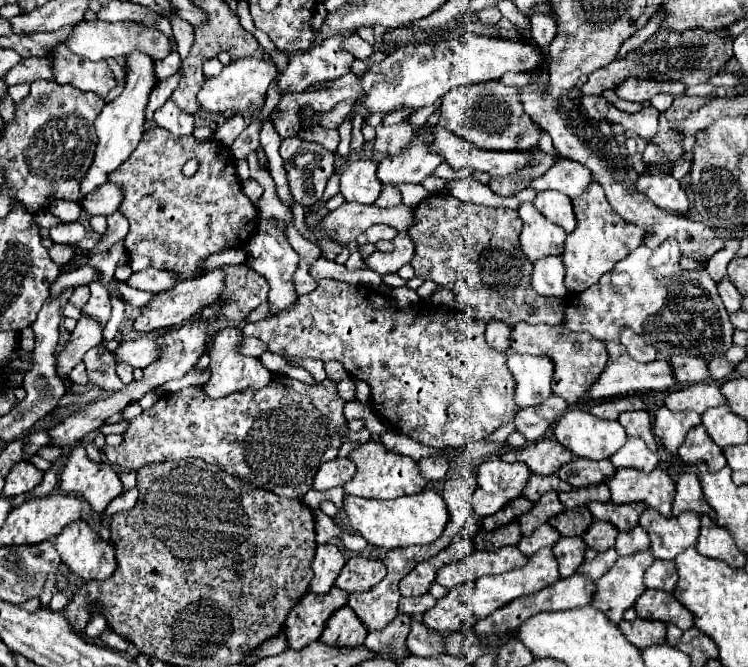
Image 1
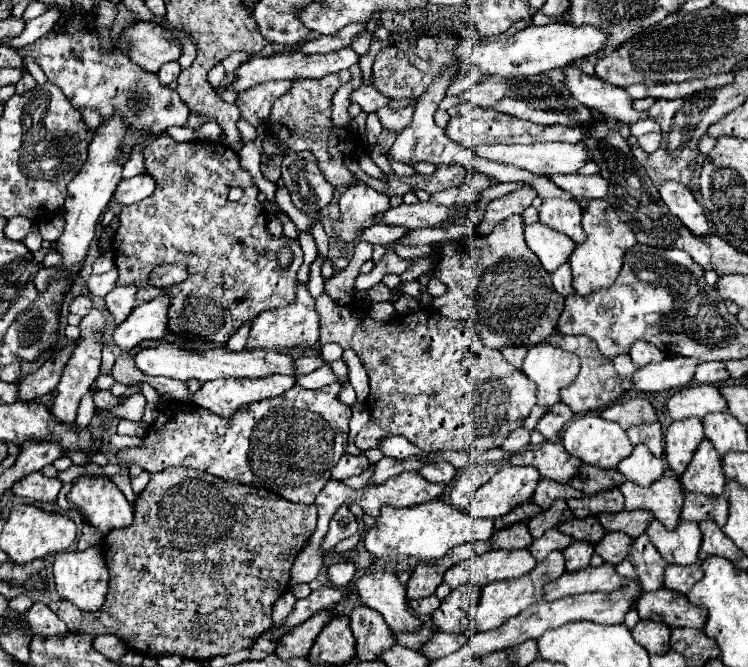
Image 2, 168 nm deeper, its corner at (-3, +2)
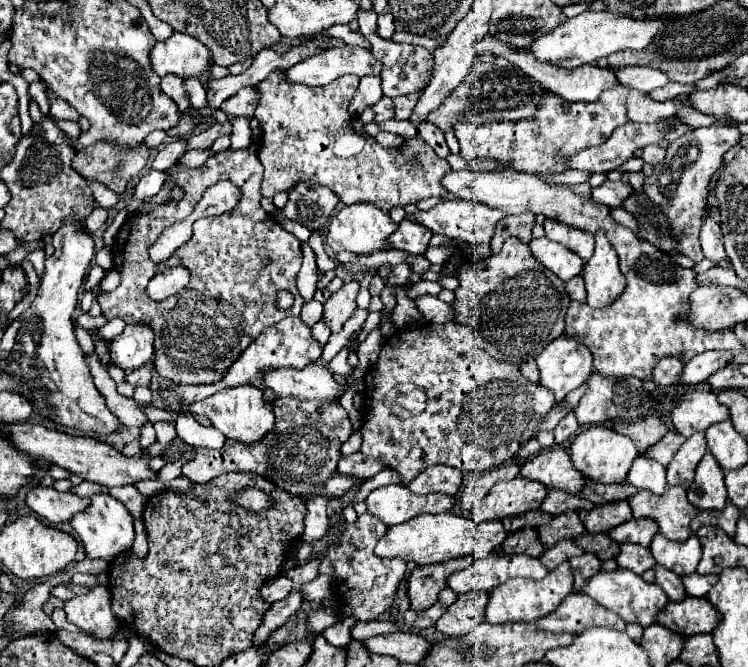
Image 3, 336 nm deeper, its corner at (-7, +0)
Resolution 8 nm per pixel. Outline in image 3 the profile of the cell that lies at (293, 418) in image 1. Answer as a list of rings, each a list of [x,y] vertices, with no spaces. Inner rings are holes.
[[[277,398],[273,402],[275,410],[275,432],[253,446],[245,446],[243,442],[227,440],[221,450],[193,448],[183,440],[173,440],[173,450],[193,450],[195,460],[183,466],[183,476],[187,476],[195,484],[205,484],[215,476],[225,472],[255,472],[265,480],[277,484],[291,496],[301,496],[315,492],[325,480],[329,480],[341,458],[341,444],[349,438],[351,422],[343,406],[333,406],[325,402],[301,402],[295,398]]]

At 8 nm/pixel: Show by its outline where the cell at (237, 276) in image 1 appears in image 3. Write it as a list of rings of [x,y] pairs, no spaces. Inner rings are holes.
[[[253,146],[243,148],[243,150],[225,150],[219,152],[215,156],[211,156],[203,168],[183,168],[183,166],[175,166],[173,174],[167,172],[169,178],[175,180],[175,186],[181,186],[185,190],[185,198],[181,202],[165,202],[161,206],[157,206],[153,212],[149,214],[131,214],[127,218],[127,222],[121,226],[119,234],[117,234],[117,242],[121,248],[113,248],[113,260],[115,260],[115,270],[121,274],[121,284],[117,286],[117,290],[113,292],[101,292],[97,296],[101,312],[107,318],[123,318],[125,324],[133,324],[133,322],[141,322],[147,324],[153,334],[155,334],[155,370],[161,378],[171,380],[175,384],[215,384],[219,382],[229,366],[243,354],[243,350],[257,338],[257,334],[261,334],[261,330],[265,330],[267,326],[273,326],[277,320],[287,318],[287,316],[299,316],[301,306],[303,306],[303,298],[299,296],[297,288],[295,288],[295,278],[297,272],[301,268],[301,244],[299,240],[289,234],[287,230],[283,230],[277,222],[269,222],[269,214],[261,208],[261,194],[259,194],[259,186],[261,186],[261,176],[263,176],[263,166],[257,158],[257,152]],[[219,180],[231,180],[235,186],[239,186],[243,190],[243,198],[239,200],[239,204],[231,210],[225,212],[221,216],[211,216],[211,218],[203,218],[197,220],[193,224],[193,236],[189,242],[185,242],[181,248],[175,250],[175,254],[165,262],[165,264],[153,264],[149,260],[149,246],[153,246],[153,242],[157,240],[157,236],[171,224],[185,220],[195,204],[201,200],[203,192],[213,186]],[[163,266],[183,266],[189,270],[191,280],[185,286],[183,292],[179,292],[173,298],[165,298],[161,302],[155,302],[151,298],[147,298],[147,282],[159,274],[163,270]],[[281,290],[289,290],[295,298],[293,306],[289,310],[281,310],[277,308],[277,294]]]

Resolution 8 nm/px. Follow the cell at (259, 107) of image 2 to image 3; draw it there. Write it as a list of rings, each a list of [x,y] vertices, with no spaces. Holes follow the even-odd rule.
[[[253,86],[245,88],[245,90],[239,90],[233,98],[225,100],[221,104],[221,110],[227,114],[227,116],[247,116],[247,118],[253,118],[253,110],[257,106],[257,90]]]

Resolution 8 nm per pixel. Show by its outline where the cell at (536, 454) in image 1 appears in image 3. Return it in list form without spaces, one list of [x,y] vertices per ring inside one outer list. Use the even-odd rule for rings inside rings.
[[[547,448],[523,462],[521,476],[537,480],[547,488],[565,490],[567,494],[579,494],[585,484],[585,478],[573,466],[569,454],[561,448]]]

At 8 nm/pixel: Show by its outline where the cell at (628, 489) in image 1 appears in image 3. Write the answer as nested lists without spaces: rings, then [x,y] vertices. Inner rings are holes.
[[[671,486],[665,494],[657,496],[653,492],[647,492],[647,490],[641,490],[637,492],[631,500],[629,500],[629,506],[633,510],[633,518],[653,518],[657,524],[659,524],[659,532],[667,538],[667,540],[673,540],[673,542],[683,542],[689,538],[691,534],[691,520],[697,516],[697,508],[693,504],[689,504],[687,500],[687,492],[685,488],[681,486]]]

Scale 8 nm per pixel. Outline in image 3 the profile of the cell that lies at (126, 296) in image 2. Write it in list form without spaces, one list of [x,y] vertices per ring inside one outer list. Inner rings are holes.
[[[111,318],[103,328],[99,328],[99,336],[111,342],[115,336],[123,332],[123,328],[125,328],[125,322],[121,322],[121,318]]]

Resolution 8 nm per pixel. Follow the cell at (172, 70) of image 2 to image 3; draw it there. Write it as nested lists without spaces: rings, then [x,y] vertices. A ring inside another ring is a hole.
[[[173,74],[165,76],[165,78],[161,80],[161,90],[163,90],[169,98],[173,98],[173,102],[177,102],[177,108],[179,108],[181,112],[185,112],[185,110],[191,106],[189,96],[187,96],[187,92],[185,92],[185,88],[183,88],[183,80],[181,80],[181,78],[177,78],[177,76],[173,76]]]

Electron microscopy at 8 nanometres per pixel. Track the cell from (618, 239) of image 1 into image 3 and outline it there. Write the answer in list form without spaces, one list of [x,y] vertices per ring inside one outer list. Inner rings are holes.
[[[597,232],[595,236],[595,254],[587,260],[583,278],[587,286],[587,304],[591,308],[613,304],[627,286],[625,276],[619,270],[617,254],[603,232]]]

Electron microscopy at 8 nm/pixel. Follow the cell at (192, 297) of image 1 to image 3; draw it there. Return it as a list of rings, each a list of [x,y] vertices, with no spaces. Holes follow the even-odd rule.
[[[129,324],[111,342],[111,362],[125,372],[141,368],[153,358],[153,330],[143,324]]]

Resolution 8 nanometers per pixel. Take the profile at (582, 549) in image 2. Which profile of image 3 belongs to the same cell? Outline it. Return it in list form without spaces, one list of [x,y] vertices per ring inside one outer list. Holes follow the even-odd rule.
[[[583,554],[577,558],[569,560],[573,574],[575,574],[575,592],[581,592],[581,586],[585,586],[585,582],[597,574],[597,570],[601,570],[601,560],[597,560],[597,556],[593,554]]]

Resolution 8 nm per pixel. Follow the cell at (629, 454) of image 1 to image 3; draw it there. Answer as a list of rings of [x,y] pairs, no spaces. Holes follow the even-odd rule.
[[[639,456],[633,462],[627,482],[633,484],[637,490],[649,490],[653,494],[663,494],[667,490],[665,468],[649,456]]]

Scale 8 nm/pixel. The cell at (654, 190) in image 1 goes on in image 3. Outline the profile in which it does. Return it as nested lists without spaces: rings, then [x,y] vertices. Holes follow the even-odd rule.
[[[709,216],[703,218],[703,228],[701,228],[699,240],[701,240],[701,248],[703,248],[703,254],[707,260],[711,260],[711,262],[725,262],[727,260],[721,228]]]

